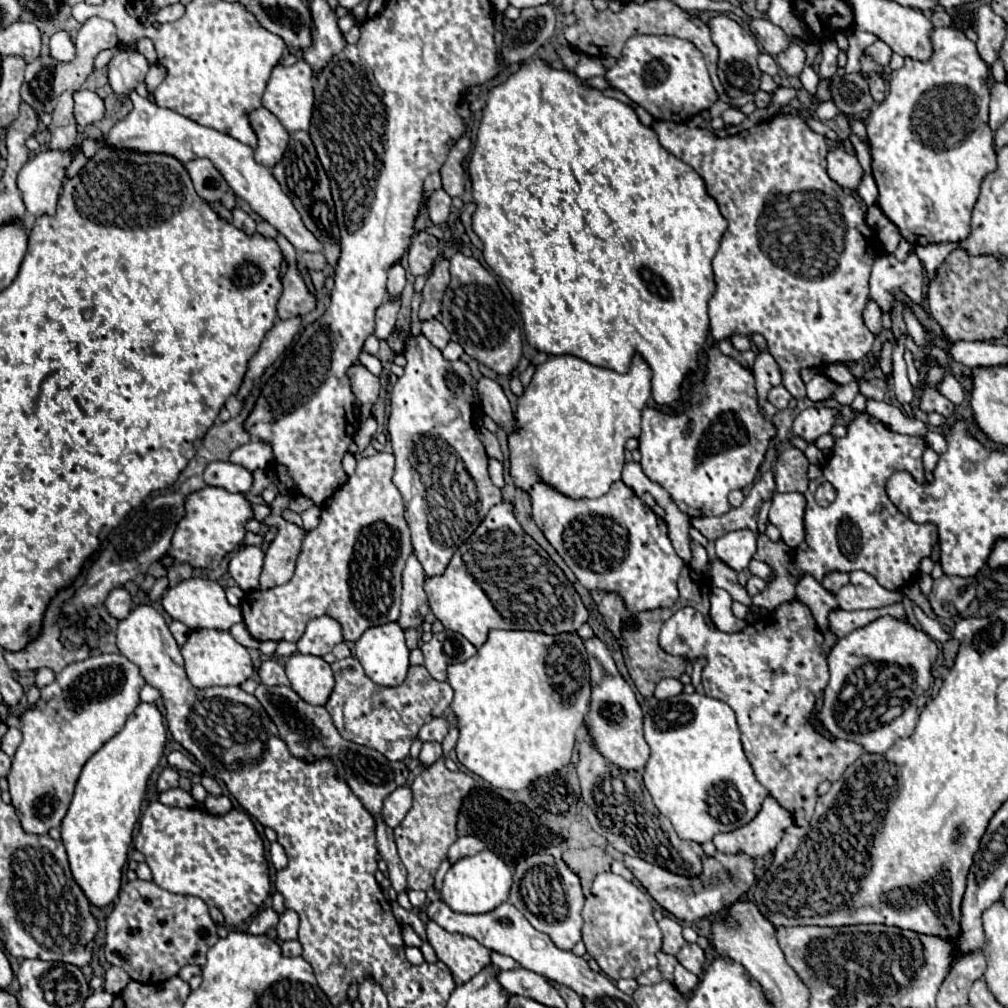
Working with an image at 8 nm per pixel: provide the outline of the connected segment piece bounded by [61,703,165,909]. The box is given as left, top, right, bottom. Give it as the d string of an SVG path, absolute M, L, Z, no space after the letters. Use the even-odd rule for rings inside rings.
M139 703L125 727L109 739L83 767L73 801L61 823L61 841L67 849L73 879L93 907L107 907L121 889L133 827L141 817L147 779L165 747L163 717L151 703Z

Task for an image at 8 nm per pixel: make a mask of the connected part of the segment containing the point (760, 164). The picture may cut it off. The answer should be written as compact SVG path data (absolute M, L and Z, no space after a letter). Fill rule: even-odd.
M783 107L781 109L783 115L767 119L767 121L761 121L755 127L751 127L747 131L741 131L737 135L729 135L729 137L715 137L715 133L711 129L701 129L701 127L689 129L685 123L673 123L673 121L655 121L653 123L653 131L659 137L659 143L671 155L681 157L681 161L685 161L687 165L691 165L705 179L709 195L719 203L721 215L729 221L729 227L723 233L723 239L721 239L721 247L719 247L719 251L717 251L717 255L713 259L713 271L715 271L717 289L715 289L715 295L709 301L711 337L715 341L721 341L721 339L729 339L733 335L761 333L765 341L767 341L767 345L769 345L769 353L781 365L783 385L787 387L787 391L795 399L801 399L801 397L805 397L805 385L803 385L803 381L799 377L799 369L811 367L811 365L813 367L825 367L829 363L861 361L861 359L865 359L869 355L875 336L865 327L861 315L863 315L863 309L865 309L865 303L867 303L867 297L869 297L871 265L873 265L873 261L877 257L877 251L881 247L879 247L875 231L865 223L865 211L861 209L861 205L857 203L857 199L851 193L845 193L835 181L829 179L829 175L827 175L827 161L825 161L827 151L829 151L827 139L823 135L811 131L805 125L805 117L793 117L791 111L793 111L791 107Z

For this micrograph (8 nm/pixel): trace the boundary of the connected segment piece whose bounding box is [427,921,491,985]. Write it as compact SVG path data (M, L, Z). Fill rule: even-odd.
M435 921L427 923L427 941L435 949L437 957L449 967L457 985L467 983L491 963L487 947L467 935L447 933Z

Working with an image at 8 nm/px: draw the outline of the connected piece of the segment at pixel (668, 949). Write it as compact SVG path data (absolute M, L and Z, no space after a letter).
M661 919L659 921L659 927L663 931L663 953L671 953L671 955L677 955L679 949L687 943L681 935L681 925L675 921L675 919Z

